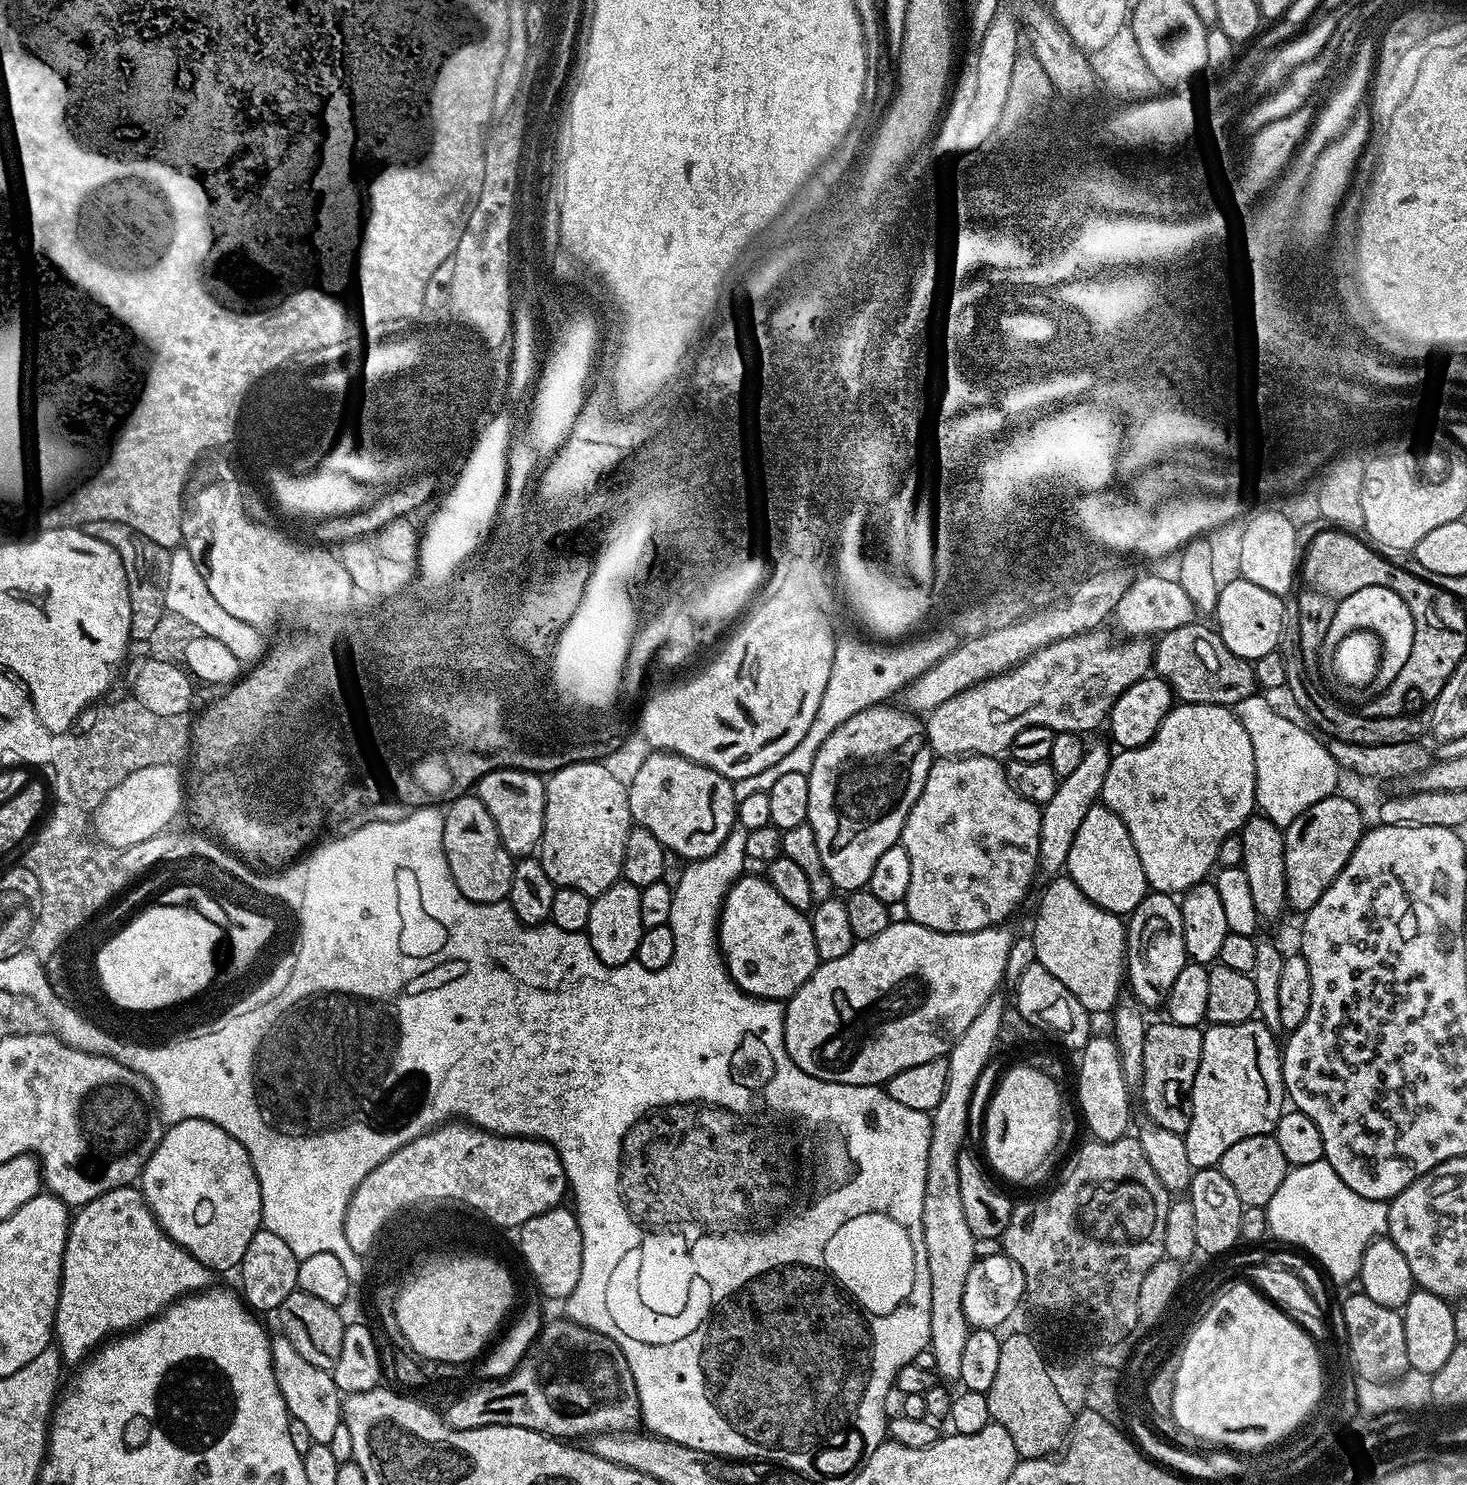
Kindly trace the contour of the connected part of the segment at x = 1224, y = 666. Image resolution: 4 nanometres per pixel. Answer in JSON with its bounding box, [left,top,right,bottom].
[1154,622,1258,706]

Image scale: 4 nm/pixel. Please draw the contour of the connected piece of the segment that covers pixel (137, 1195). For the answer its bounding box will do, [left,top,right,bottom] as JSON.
[54,1186,214,1366]

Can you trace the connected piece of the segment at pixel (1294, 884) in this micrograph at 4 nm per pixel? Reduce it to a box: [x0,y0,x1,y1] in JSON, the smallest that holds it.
[1283,794,1366,914]

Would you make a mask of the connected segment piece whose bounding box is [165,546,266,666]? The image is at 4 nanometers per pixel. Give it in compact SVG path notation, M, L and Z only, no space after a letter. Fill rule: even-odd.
M182 546L171 549L169 558L169 574L166 578L166 600L165 606L169 613L184 618L187 622L192 622L197 627L199 635L218 638L218 642L223 642L230 649L230 654L240 660L241 665L252 666L260 660L265 653L266 643L262 637L261 629L250 626L242 622L242 618L234 618L234 614L226 614L222 606L218 606L218 601L210 590L206 590L206 578L194 566L194 558L190 558L188 551Z

